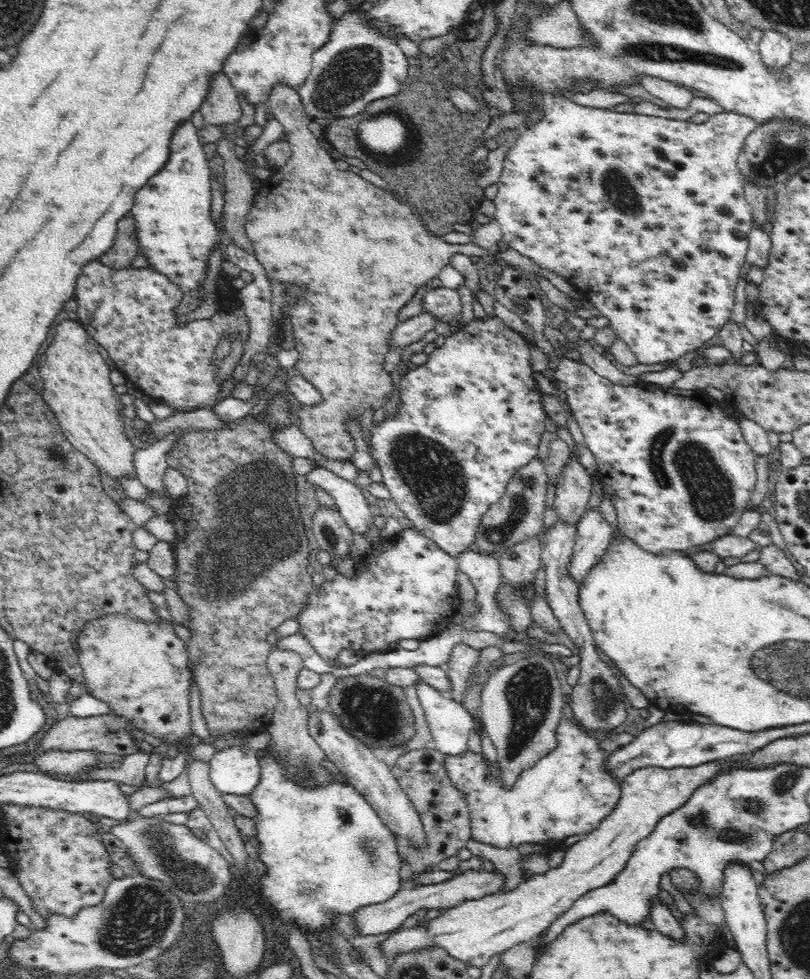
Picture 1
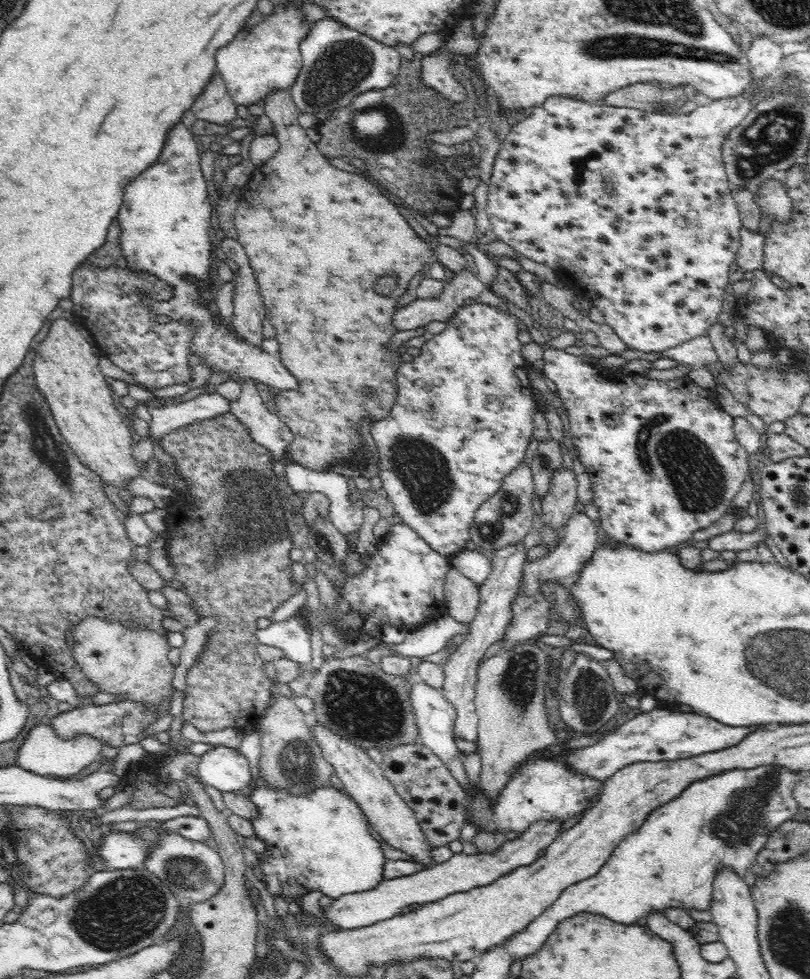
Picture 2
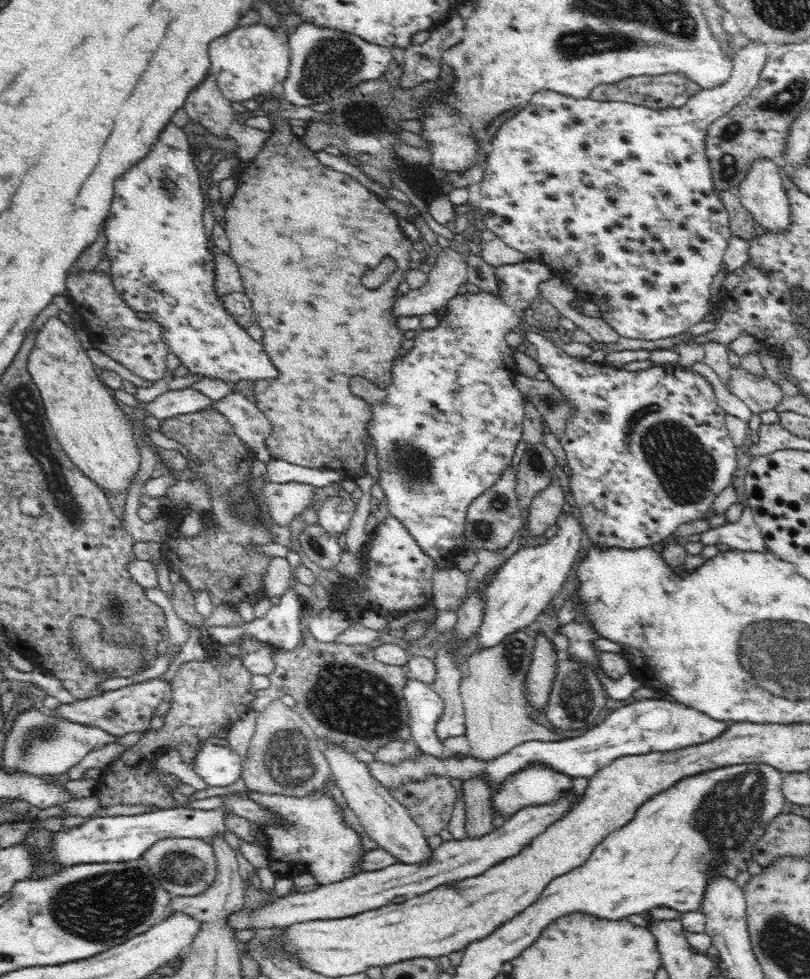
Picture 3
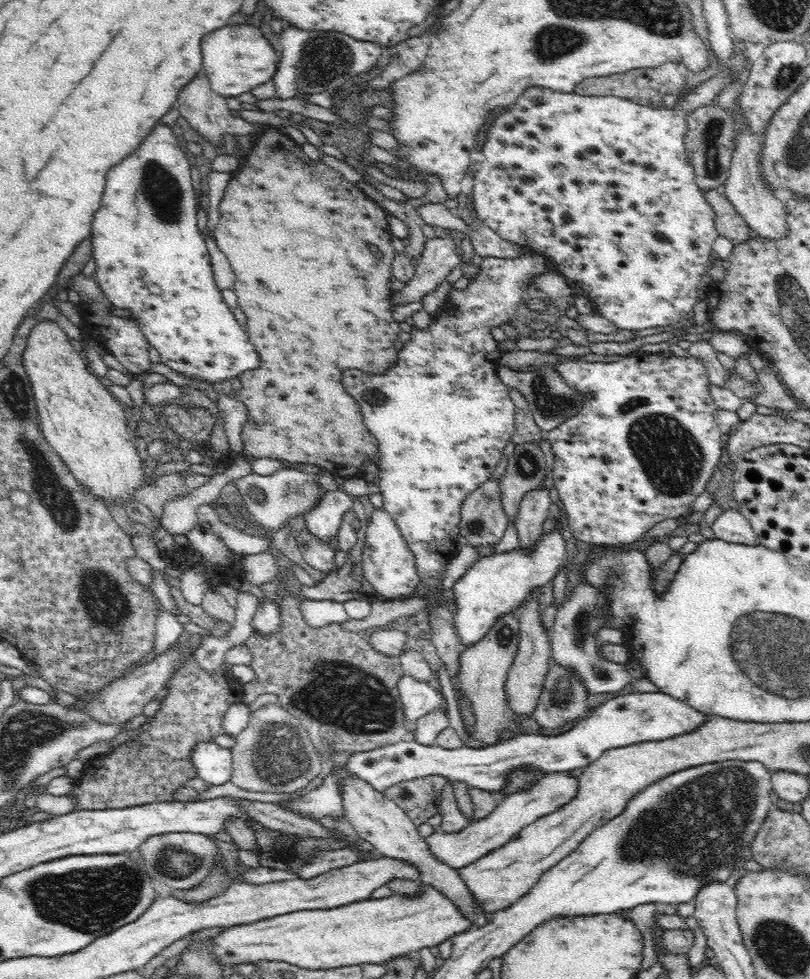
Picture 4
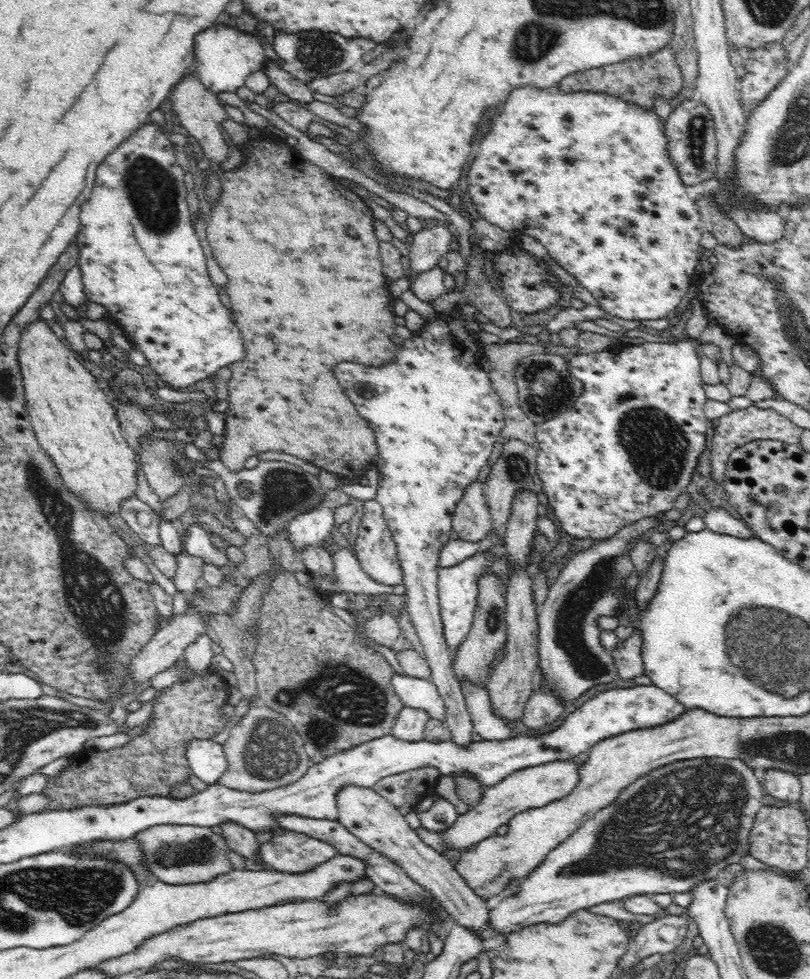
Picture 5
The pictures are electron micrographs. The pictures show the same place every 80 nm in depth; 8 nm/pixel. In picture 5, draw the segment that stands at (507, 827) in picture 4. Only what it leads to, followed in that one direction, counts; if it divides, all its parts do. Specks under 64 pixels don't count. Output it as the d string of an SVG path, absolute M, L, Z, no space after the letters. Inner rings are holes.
M556 761L553 763L548 763L547 765L536 765L530 768L525 768L519 771L516 771L515 773L512 773L511 775L508 775L501 783L498 783L497 785L494 785L493 787L484 787L483 790L483 797L472 807L472 810L468 812L468 814L462 814L460 818L458 818L458 822L456 822L456 826L452 826L452 828L448 828L445 832L440 833L432 833L432 831L428 831L425 829L419 830L417 833L422 838L422 841L427 846L430 846L433 850L436 850L441 856L444 858L450 859L450 861L454 861L454 856L456 854L459 854L459 860L460 856L462 854L468 854L468 852L472 852L478 844L482 844L482 842L486 842L486 840L492 840L492 838L496 838L498 835L498 831L501 827L509 826L510 820L514 818L514 813L519 812L520 814L524 814L524 812L530 812L530 810L538 810L540 807L545 807L547 804L550 804L551 802L562 800L563 798L566 798L572 790L575 789L575 786L577 785L577 782L580 782L580 775L579 775L579 769L578 765L576 765L576 762L574 761Z

